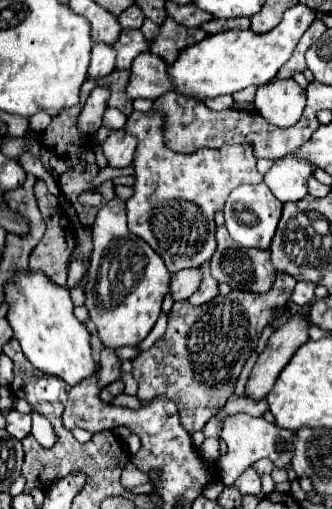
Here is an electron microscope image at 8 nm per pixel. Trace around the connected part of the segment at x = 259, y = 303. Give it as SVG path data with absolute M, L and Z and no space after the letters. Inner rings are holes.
M277 273L271 291L263 295L231 291L229 295L217 295L199 307L189 301L173 303L165 335L131 361L141 405L151 403L157 397L167 397L177 405L181 425L189 435L203 429L233 395L245 359L255 349L261 331L275 317L275 311L289 303L295 285L297 281L291 275Z

